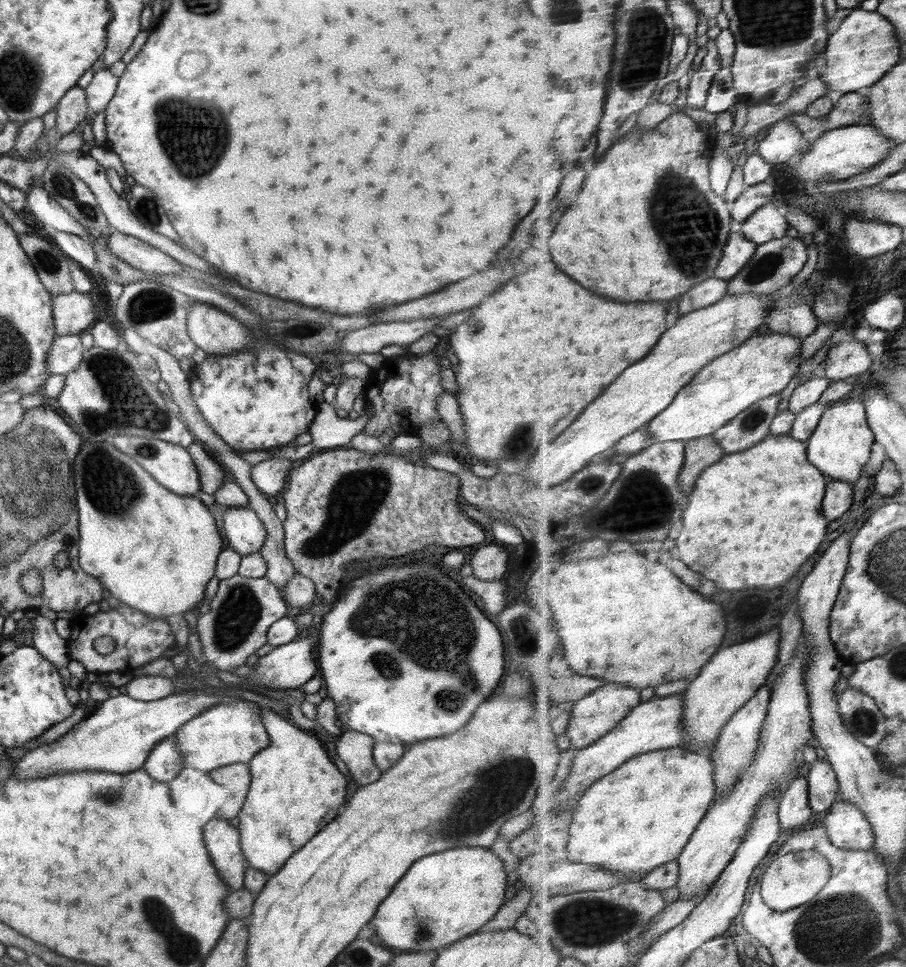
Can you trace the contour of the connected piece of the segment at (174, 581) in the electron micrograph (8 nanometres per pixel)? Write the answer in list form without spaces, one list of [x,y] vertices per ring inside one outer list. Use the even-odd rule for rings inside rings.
[[[83,441],[81,449],[74,459],[74,484],[76,484],[76,494],[78,494],[76,500],[78,500],[78,512],[80,512],[79,565],[82,570],[87,575],[96,577],[111,592],[111,596],[145,615],[166,617],[172,616],[172,614],[186,614],[189,610],[195,610],[204,598],[207,584],[215,575],[217,558],[222,550],[222,536],[216,527],[210,508],[204,505],[198,496],[170,492],[153,480],[152,475],[146,472],[131,456],[120,452],[112,444],[106,444],[106,442],[98,444],[98,442]]]

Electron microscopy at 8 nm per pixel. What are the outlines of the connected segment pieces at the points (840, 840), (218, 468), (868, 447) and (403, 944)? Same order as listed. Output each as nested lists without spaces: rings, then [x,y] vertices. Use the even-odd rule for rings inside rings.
[[[848,801],[838,803],[824,820],[830,830],[831,840],[848,850],[876,848],[875,826],[858,805]]]
[[[191,442],[185,449],[196,465],[200,492],[216,493],[224,484],[225,469],[220,462],[212,459],[211,453],[206,451],[200,442]]]
[[[863,398],[840,401],[827,410],[814,436],[809,438],[810,460],[830,479],[848,481],[856,488],[871,461],[876,439]]]
[[[460,847],[430,854],[416,860],[408,868],[400,882],[392,888],[390,896],[378,906],[372,924],[376,926],[378,936],[388,946],[402,950],[438,950],[444,949],[476,933],[487,922],[490,922],[498,909],[505,903],[511,892],[507,891],[506,873],[502,860],[488,847]]]

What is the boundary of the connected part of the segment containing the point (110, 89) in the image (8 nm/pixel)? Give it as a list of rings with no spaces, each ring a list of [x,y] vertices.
[[[98,65],[92,81],[85,88],[87,105],[90,111],[103,112],[117,89],[119,78],[110,73],[108,68]]]

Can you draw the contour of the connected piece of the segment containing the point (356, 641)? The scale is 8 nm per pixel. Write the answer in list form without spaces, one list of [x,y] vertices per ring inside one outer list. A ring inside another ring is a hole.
[[[402,564],[402,566],[388,566],[388,568],[378,568],[378,570],[374,570],[374,572],[370,572],[370,574],[366,574],[366,576],[359,577],[357,579],[352,579],[346,587],[339,590],[339,595],[337,599],[331,604],[332,608],[330,612],[324,616],[324,620],[322,622],[322,628],[320,628],[320,632],[318,632],[318,636],[316,636],[316,659],[317,664],[320,666],[320,675],[323,676],[324,684],[326,684],[326,690],[330,698],[334,700],[335,711],[337,714],[337,719],[339,724],[344,724],[346,730],[355,730],[356,732],[361,732],[371,736],[375,742],[392,742],[396,744],[396,742],[418,742],[418,740],[422,741],[424,739],[435,739],[440,736],[444,736],[444,734],[452,734],[452,732],[456,732],[456,730],[460,730],[467,722],[473,717],[474,711],[482,704],[486,699],[488,699],[493,694],[497,693],[500,689],[500,685],[502,682],[502,678],[506,673],[509,662],[506,657],[506,650],[504,648],[502,637],[500,632],[498,632],[498,628],[478,610],[478,606],[462,592],[462,588],[454,582],[454,580],[450,580],[440,568],[434,568],[434,566],[422,566],[422,564]]]

